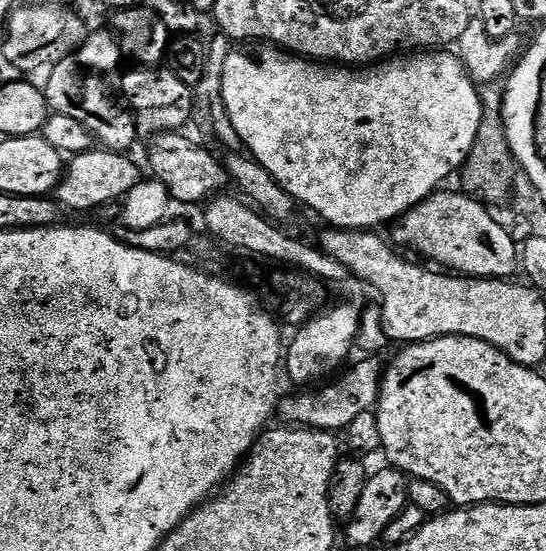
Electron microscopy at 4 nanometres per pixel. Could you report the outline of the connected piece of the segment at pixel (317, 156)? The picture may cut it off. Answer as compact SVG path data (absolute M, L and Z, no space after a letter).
M253 47L250 48L253 49L250 53L245 49L248 48L234 48L227 55L227 63L224 64L222 93L227 115L230 116L235 131L253 160L258 161L292 195L294 201L304 208L306 205L307 208L314 209L326 221L326 226L334 229L373 231L381 227L377 225L388 226L396 222L406 211L414 209L423 199L438 192L444 186L441 184L452 173L454 176L464 165L471 151L471 143L475 143L475 134L479 132L481 118L481 95L456 52L413 51L408 55L382 60L372 67L342 67L337 63L322 63L307 57L298 57L296 53L280 47Z

